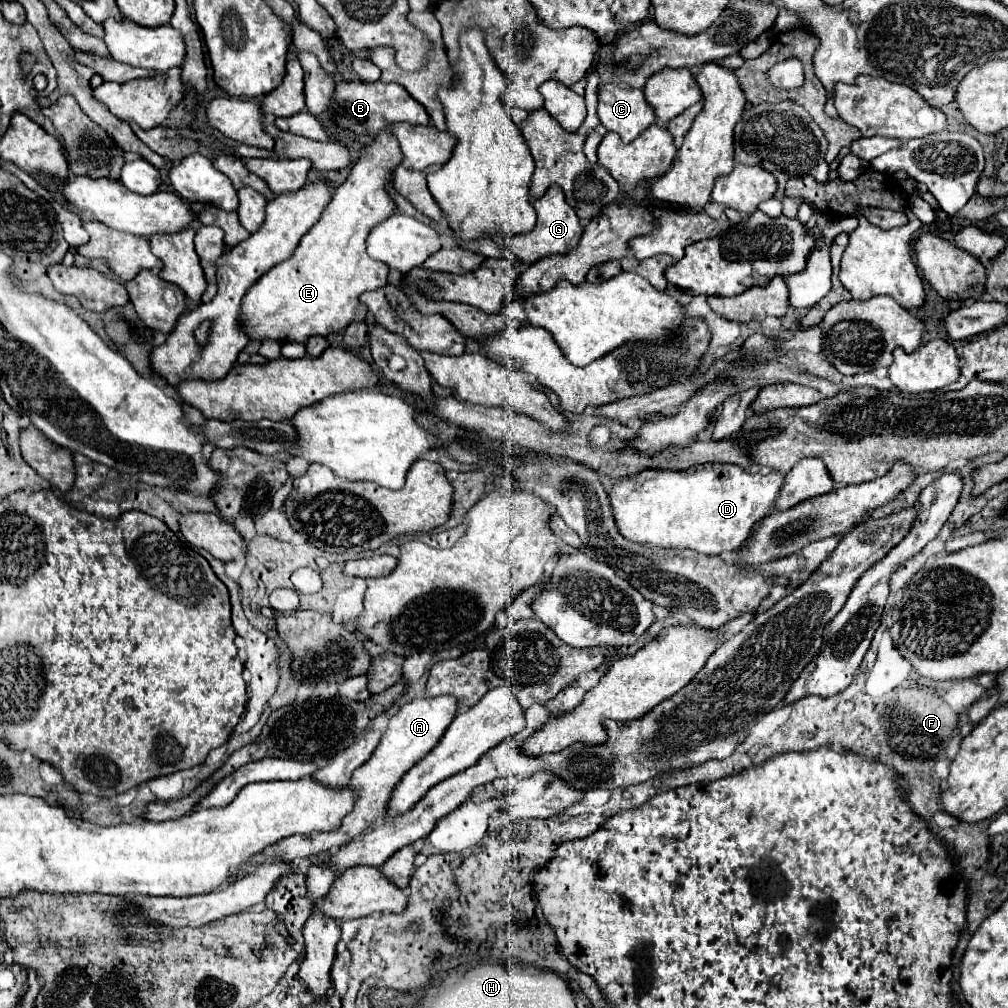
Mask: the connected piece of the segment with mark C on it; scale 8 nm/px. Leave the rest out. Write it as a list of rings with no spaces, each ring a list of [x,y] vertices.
[[[606,83],[598,87],[598,119],[608,131],[618,133],[622,143],[630,143],[634,137],[638,137],[644,129],[648,129],[654,123],[656,115],[652,107],[646,103],[640,89],[630,89],[630,87],[624,89],[620,85]]]

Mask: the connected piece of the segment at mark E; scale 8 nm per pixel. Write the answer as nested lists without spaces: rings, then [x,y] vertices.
[[[382,131],[360,151],[348,179],[336,189],[318,223],[302,237],[292,259],[270,269],[244,295],[240,323],[250,343],[260,345],[266,339],[306,343],[314,335],[326,337],[346,329],[352,321],[366,319],[366,305],[358,297],[388,283],[388,267],[366,253],[366,237],[374,225],[396,213],[386,183],[392,181],[400,161],[400,145],[390,131]]]

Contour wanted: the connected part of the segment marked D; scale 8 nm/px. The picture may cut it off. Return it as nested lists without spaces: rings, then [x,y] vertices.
[[[708,463],[690,467],[686,471],[644,469],[632,479],[614,483],[612,489],[608,489],[608,497],[612,503],[616,527],[624,539],[658,549],[692,549],[704,555],[720,555],[724,551],[738,549],[748,539],[752,527],[774,509],[782,483],[784,475],[776,471],[748,473],[738,465]]]

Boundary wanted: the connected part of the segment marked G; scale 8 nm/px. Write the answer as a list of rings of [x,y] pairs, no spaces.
[[[550,187],[550,191],[546,191],[546,195],[542,199],[536,199],[534,209],[536,209],[536,215],[538,215],[538,223],[536,223],[534,231],[530,231],[526,235],[504,239],[506,247],[524,265],[532,265],[534,261],[538,261],[542,257],[562,255],[562,253],[574,249],[580,241],[580,235],[582,235],[582,223],[580,223],[578,215],[574,215],[572,207],[562,199],[562,191],[558,191],[558,187]]]

